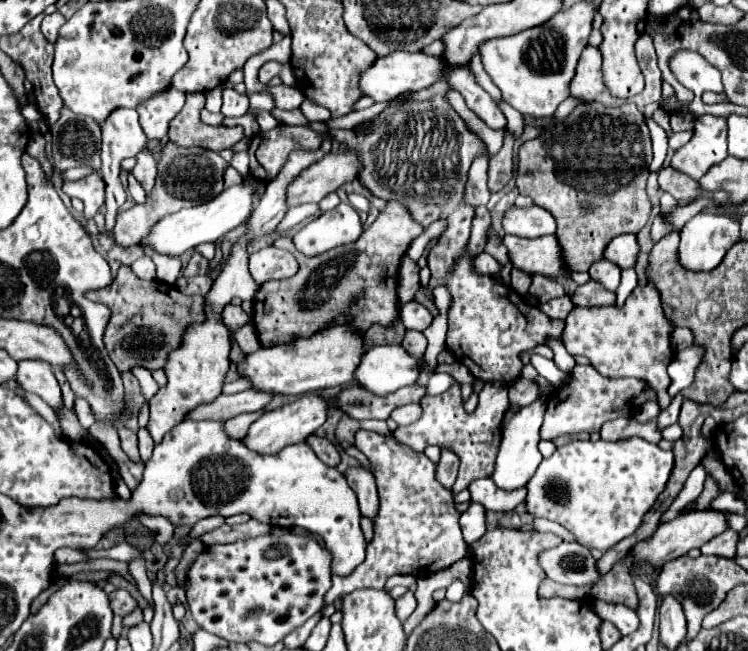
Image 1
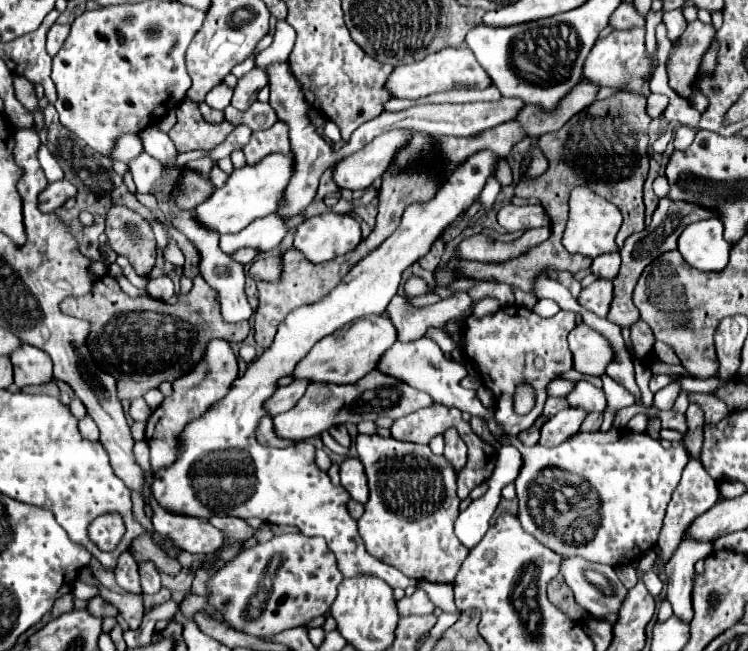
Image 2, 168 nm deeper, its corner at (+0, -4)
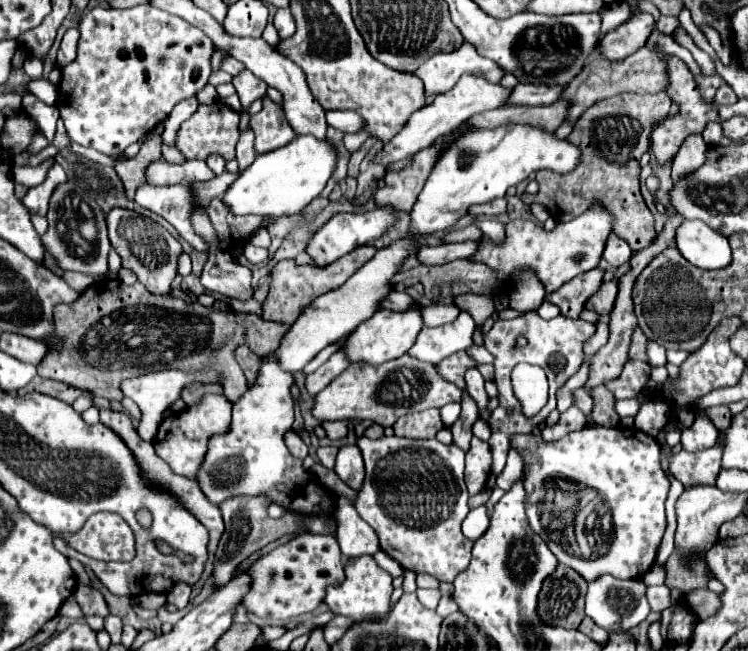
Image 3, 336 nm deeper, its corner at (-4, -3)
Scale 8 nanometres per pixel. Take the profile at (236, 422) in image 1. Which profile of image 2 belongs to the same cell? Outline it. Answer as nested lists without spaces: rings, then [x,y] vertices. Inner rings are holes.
[[[263,416],[259,420],[259,426],[255,430],[255,438],[257,438],[259,444],[263,444],[263,446],[275,446],[275,448],[285,448],[285,446],[293,444],[293,442],[285,442],[285,440],[281,440],[281,438],[275,436],[273,422],[271,422],[269,416]]]

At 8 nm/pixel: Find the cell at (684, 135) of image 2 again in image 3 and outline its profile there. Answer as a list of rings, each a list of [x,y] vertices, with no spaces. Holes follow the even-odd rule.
[[[693,135],[693,139],[687,139],[681,145],[681,151],[677,153],[677,157],[673,159],[673,167],[671,167],[671,179],[673,183],[677,183],[679,179],[695,173],[703,163],[705,163],[705,151],[707,151],[707,143],[703,141],[701,135]]]

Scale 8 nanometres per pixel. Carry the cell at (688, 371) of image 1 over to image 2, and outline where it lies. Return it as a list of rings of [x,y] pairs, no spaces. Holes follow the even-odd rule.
[[[671,382],[669,386],[665,386],[663,390],[659,390],[659,392],[655,394],[655,398],[653,398],[655,408],[657,408],[657,410],[671,410],[673,404],[675,404],[675,400],[677,400],[677,396],[679,396],[681,392],[683,392],[681,384],[679,384],[679,382]]]

